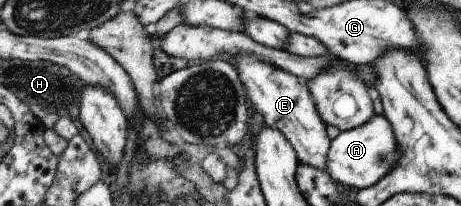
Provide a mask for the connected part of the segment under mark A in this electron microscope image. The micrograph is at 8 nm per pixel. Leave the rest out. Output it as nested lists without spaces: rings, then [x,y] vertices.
[[[374,114],[367,123],[351,130],[341,131],[331,139],[327,149],[325,173],[338,184],[361,190],[374,185],[395,165],[397,145],[383,115]]]

